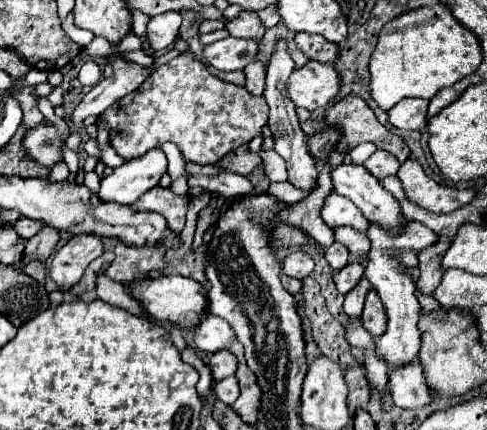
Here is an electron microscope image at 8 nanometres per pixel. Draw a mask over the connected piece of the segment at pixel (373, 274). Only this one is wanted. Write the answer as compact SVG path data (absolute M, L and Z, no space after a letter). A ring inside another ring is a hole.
M408 222L404 232L398 234L398 236L388 236L382 228L378 228L376 224L370 224L368 228L368 238L372 242L372 252L370 252L370 260L368 260L368 266L364 270L364 276L368 278L368 282L372 284L372 288L378 292L382 304L384 304L384 310L388 314L388 330L384 336L380 336L376 340L376 356L380 360L386 362L388 366L388 374L400 366L406 366L406 364L412 364L418 350L420 350L420 330L418 330L418 320L420 320L420 304L414 296L416 292L416 286L414 282L404 274L404 264L396 262L394 258L390 258L386 254L388 248L404 248L404 250L424 250L428 248L428 244L434 244L438 240L438 236L430 230L430 228L424 228L424 224L414 224L414 222Z

